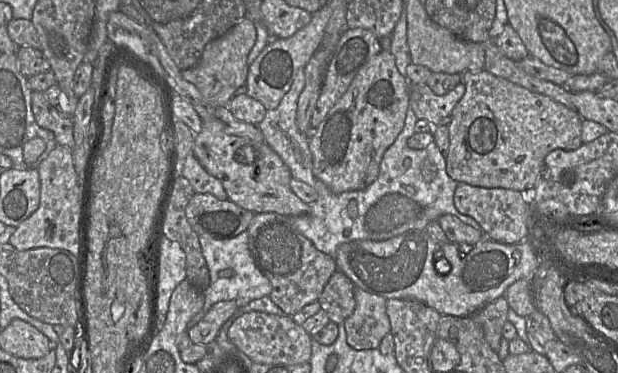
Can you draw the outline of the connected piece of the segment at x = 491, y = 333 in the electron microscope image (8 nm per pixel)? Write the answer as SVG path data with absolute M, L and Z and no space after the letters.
M501 296L471 315L473 320L483 328L488 344L497 352L503 338L503 326L508 320L508 309L505 296Z

